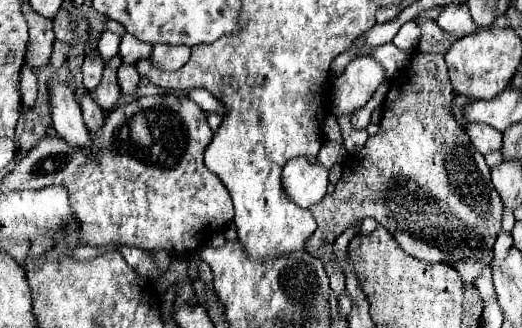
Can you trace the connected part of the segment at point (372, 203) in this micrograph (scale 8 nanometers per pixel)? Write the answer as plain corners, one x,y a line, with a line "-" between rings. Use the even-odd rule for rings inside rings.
418,20
418,26
422,28
420,44
412,52
410,64
404,70
400,70
390,82
390,90
382,106
384,112
382,112
378,134
370,136
360,152
344,158
342,162
344,170
336,184
334,194
326,194
322,202
308,208
318,224
318,230
308,238
304,250
308,254
314,254
316,258
328,256
328,248
346,228
354,226
354,222
356,224
362,222
364,218
374,218
380,226
390,230
390,234
398,240
400,248
406,254
418,260
426,260
430,264
446,262
454,266
462,274
462,280
470,290
482,268
492,258
492,246
496,242
498,232
502,229
504,206
490,182
490,168
486,166
484,156
478,154
478,150
474,150
464,128
456,122
450,110
454,90
448,80
444,56
458,38
440,30
434,20
-
466,248
476,248
478,260
468,260

